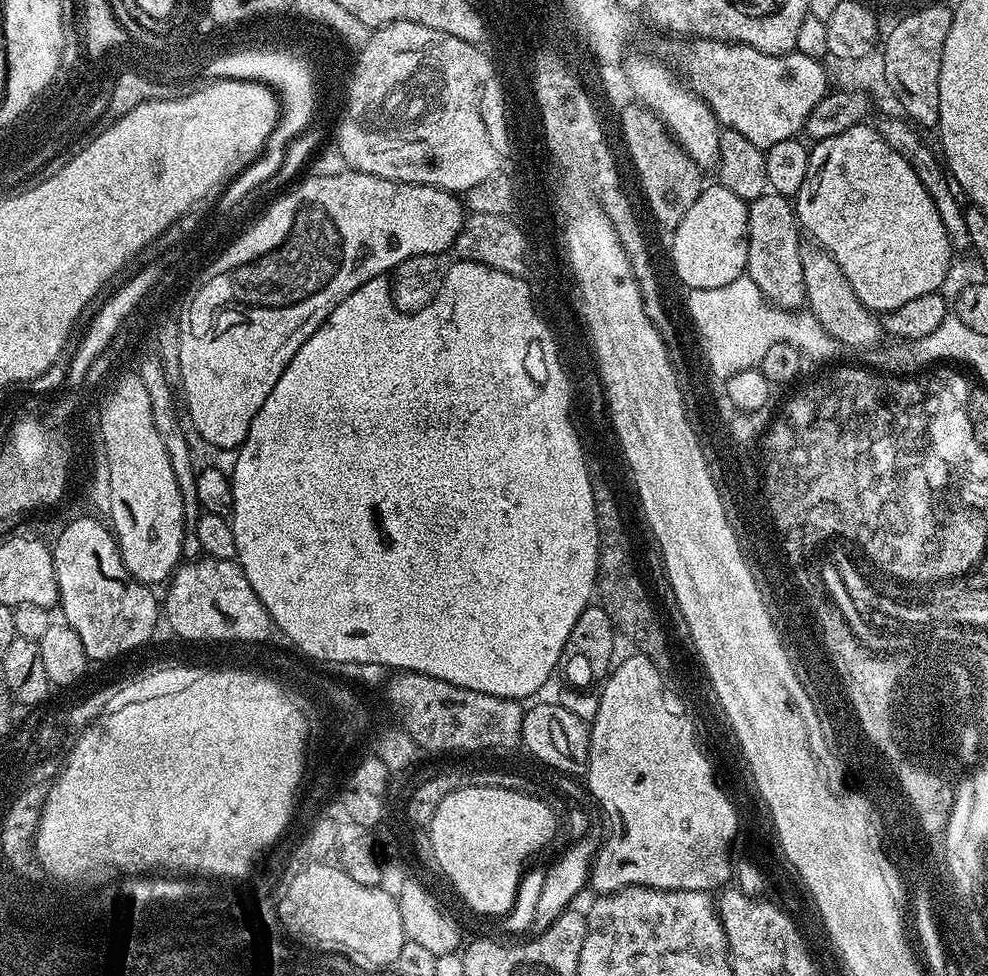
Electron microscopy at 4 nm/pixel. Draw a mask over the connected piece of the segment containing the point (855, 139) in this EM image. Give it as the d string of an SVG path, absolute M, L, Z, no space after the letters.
M864 122L856 124L853 128L835 134L834 137L817 140L811 145L810 167L806 170L806 182L802 182L802 190L794 198L794 207L801 229L816 244L824 248L832 256L834 262L841 267L842 274L850 282L857 298L873 313L883 314L894 311L898 306L906 306L906 302L914 302L914 298L922 298L922 294L940 292L943 289L944 279L948 276L948 267L952 264L954 249L951 238L946 232L946 227L942 224L942 218L939 217L938 210L935 209L935 204L931 200L930 194L927 193L926 186L919 181L915 170L910 166L910 162L902 158L897 150L892 149L882 139L875 127L867 128L867 126L868 124Z

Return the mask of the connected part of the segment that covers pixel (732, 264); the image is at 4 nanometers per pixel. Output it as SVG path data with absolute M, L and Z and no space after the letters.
M718 182L709 183L671 233L670 261L675 279L697 290L726 286L726 282L734 282L745 275L748 266L748 204Z

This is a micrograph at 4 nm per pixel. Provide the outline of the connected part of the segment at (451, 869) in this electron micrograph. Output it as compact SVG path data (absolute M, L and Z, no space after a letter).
M490 786L459 788L458 790L454 790L454 794L446 794L446 798L442 798L438 810L434 810L432 825L429 826L429 836L430 842L433 844L434 857L438 860L438 866L446 877L447 883L449 884L450 882L456 887L457 894L460 895L474 911L481 912L484 916L497 916L497 918L503 918L511 911L515 904L516 892L519 890L522 873L526 868L524 863L526 863L543 844L550 843L552 835L558 832L558 820L556 824L556 816L551 812L550 808L547 803L536 804L536 801L526 800L524 797L514 796L511 793L502 792L499 788L491 788Z

